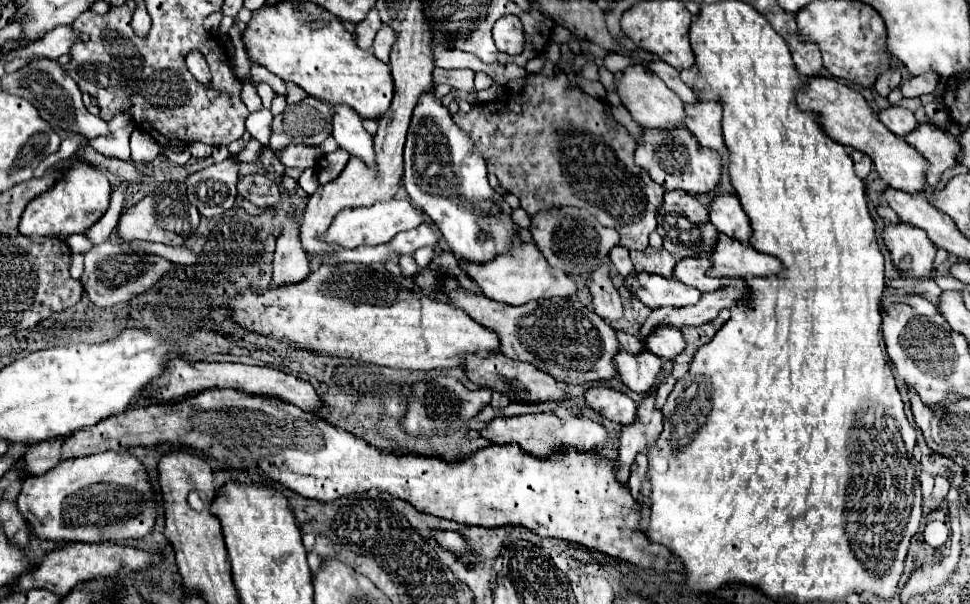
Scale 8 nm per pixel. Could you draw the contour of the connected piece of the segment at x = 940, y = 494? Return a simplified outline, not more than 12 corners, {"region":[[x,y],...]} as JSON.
{"region":[[935,477],[933,499],[941,501],[947,497],[949,479]]}

